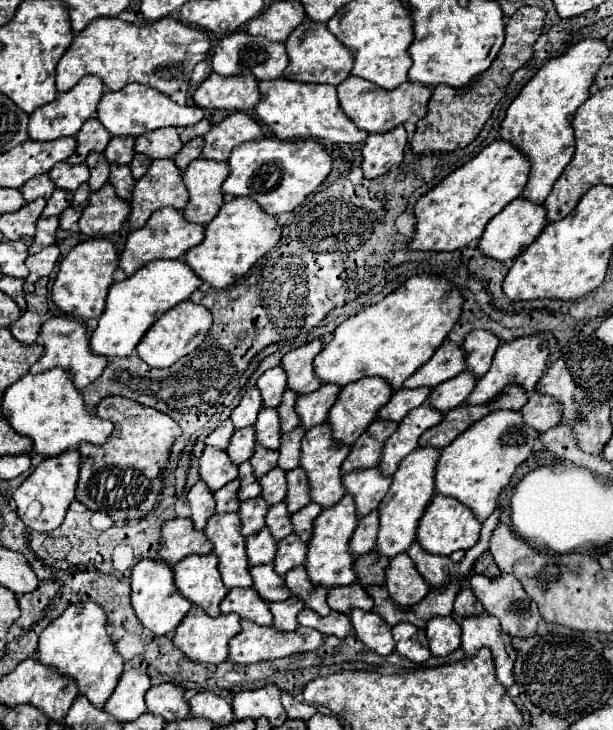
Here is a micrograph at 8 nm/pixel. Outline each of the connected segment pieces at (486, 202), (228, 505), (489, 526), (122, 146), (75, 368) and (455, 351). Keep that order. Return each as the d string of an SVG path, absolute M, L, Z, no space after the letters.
M495 140L473 160L449 174L439 186L427 192L415 206L417 232L409 244L413 250L449 252L467 246L483 236L487 222L509 202L521 196L529 178L529 158L507 140Z
M233 480L229 482L225 488L217 490L215 492L215 500L217 500L217 512L237 512L239 510L239 496L237 496L237 490L239 490L239 482Z
M495 508L495 512L483 522L479 542L465 552L465 556L459 564L455 564L449 556L437 556L437 554L425 552L417 542L411 544L407 554L411 556L411 560L415 562L417 570L421 572L421 576L427 580L429 586L435 586L435 588L443 586L443 584L447 584L447 580L451 576L467 576L471 572L473 562L489 548L489 540L491 540L493 530L499 524L499 516L501 516L501 508Z
M115 136L115 138L111 138L111 142L103 154L111 164L129 164L135 154L135 138L133 136Z
M53 316L53 318L49 318L41 328L41 340L45 344L45 354L41 356L39 362L35 362L31 366L33 374L45 372L45 370L51 370L51 368L59 366L63 370L71 370L71 378L73 378L77 388L85 388L85 386L89 386L91 382L95 382L103 374L103 370L105 370L105 366L109 362L105 356L99 356L99 354L91 352L87 326L85 326L85 322L81 322L77 318L69 318L69 316Z
M445 340L441 348L435 352L435 356L403 382L403 388L419 388L419 386L435 388L437 384L461 374L465 368L467 364L463 348L451 340Z

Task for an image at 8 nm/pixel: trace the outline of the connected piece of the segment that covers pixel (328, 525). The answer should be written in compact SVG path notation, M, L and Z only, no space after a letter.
M345 494L337 504L325 508L317 516L315 528L313 528L313 538L309 542L307 562L305 562L313 584L333 588L333 586L347 586L357 580L355 570L353 570L353 556L349 552L349 540L357 528L357 522L359 522L357 508L355 508L355 500L351 494Z

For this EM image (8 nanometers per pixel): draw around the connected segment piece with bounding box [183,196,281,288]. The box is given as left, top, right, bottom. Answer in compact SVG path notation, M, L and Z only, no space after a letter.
M231 198L227 200L219 214L207 224L205 240L201 246L191 248L183 260L191 266L191 270L211 284L213 288L227 288L235 284L241 276L249 272L249 268L281 240L281 226L277 218L263 212L263 208L253 198Z

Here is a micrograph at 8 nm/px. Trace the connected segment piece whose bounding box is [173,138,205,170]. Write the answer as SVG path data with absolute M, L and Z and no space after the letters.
M195 138L195 140L187 142L187 144L183 146L183 150L173 158L175 164L177 164L177 168L179 168L179 170L185 170L185 168L189 166L189 162L197 160L197 158L201 156L201 152L203 152L203 146L205 146L205 140L203 140L203 138Z

